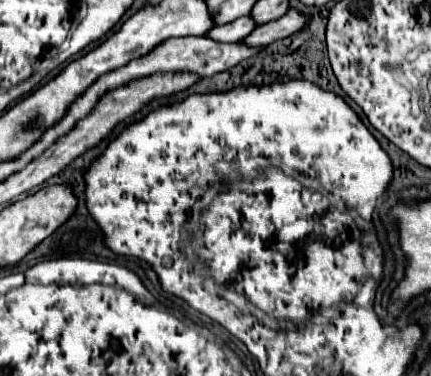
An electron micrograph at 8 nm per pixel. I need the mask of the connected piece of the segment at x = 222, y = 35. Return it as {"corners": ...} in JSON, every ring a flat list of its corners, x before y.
{"corners":[[242,16,230,24,222,24,216,26,214,30,210,30,210,38,218,40,218,42,238,42,244,40,252,30,256,28,256,22,252,16]]}

